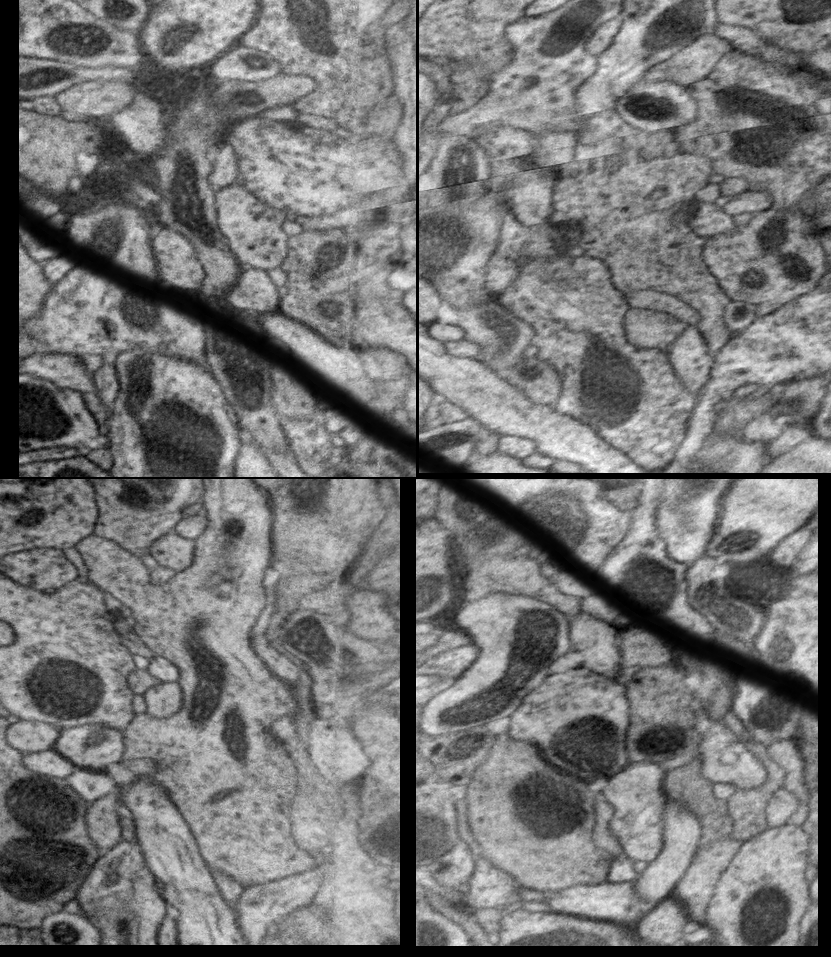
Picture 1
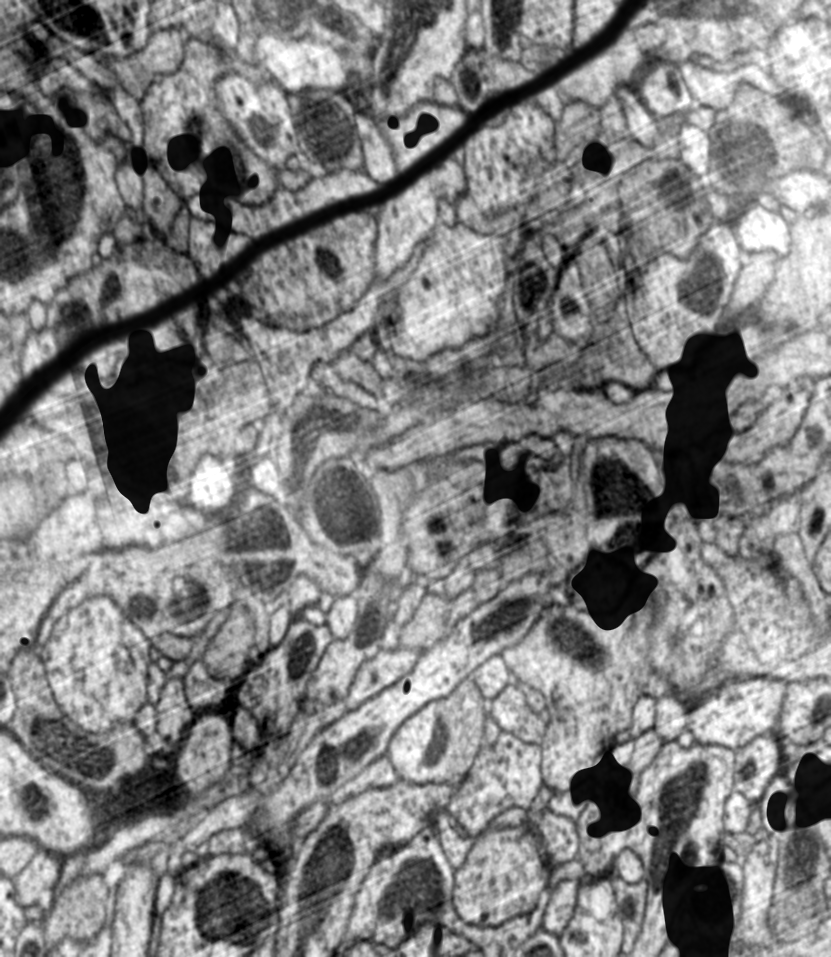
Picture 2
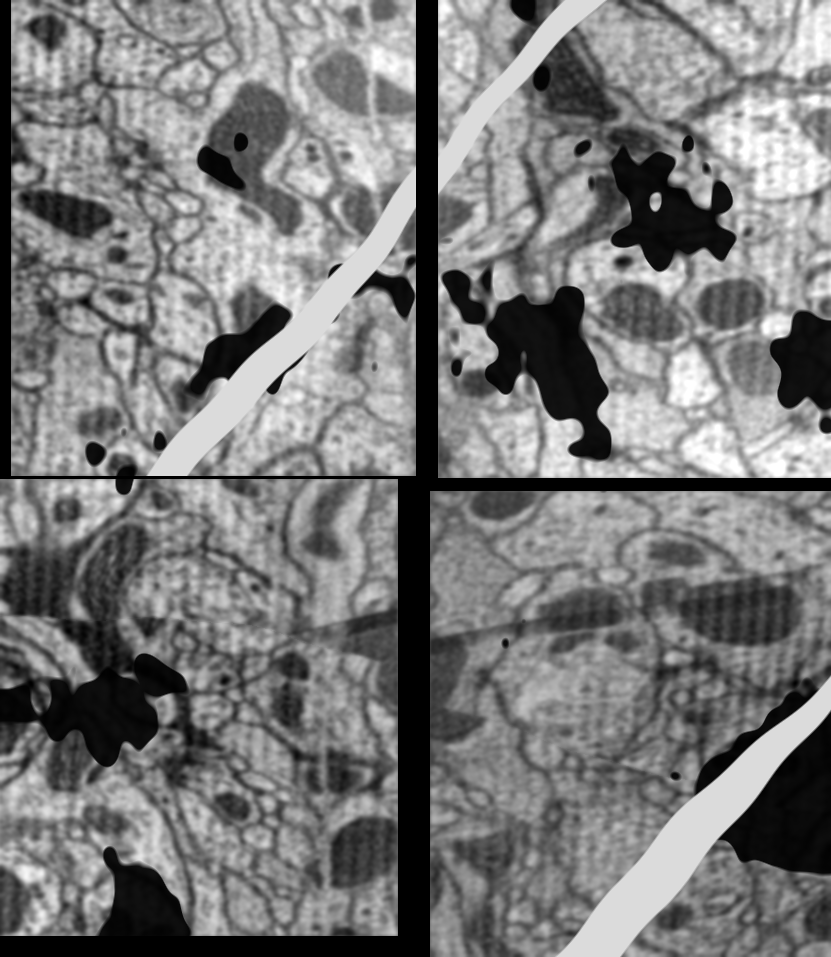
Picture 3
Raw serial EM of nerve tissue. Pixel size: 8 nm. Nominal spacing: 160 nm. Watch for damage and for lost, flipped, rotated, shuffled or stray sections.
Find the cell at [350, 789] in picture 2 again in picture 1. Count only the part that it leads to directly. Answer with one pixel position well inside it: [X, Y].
[67, 371]

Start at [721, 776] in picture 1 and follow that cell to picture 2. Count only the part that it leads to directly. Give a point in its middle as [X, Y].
[694, 144]

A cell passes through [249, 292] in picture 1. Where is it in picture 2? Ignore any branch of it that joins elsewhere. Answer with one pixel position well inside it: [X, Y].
[203, 691]

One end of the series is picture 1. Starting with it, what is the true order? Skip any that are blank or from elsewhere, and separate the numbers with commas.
1, 3, 2

